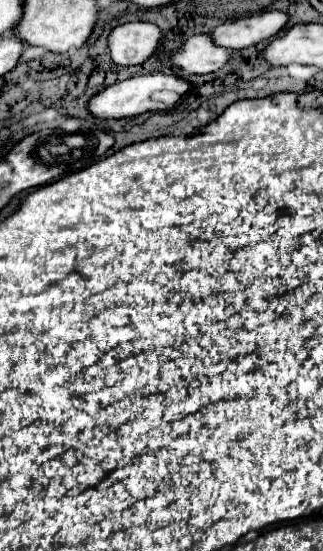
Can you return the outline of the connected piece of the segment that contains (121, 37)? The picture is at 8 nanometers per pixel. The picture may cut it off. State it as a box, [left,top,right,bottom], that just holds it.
[109,24,161,66]

